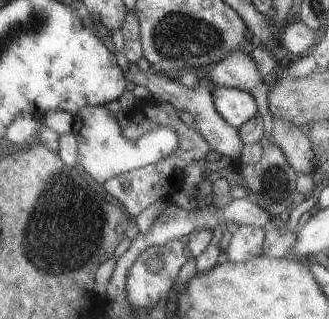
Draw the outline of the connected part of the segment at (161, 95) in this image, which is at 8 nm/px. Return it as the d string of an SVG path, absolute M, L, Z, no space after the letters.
M135 64L129 65L129 73L125 78L134 83L134 85L144 85L152 93L154 100L161 103L167 102L176 110L185 110L194 117L197 131L208 141L210 148L220 154L220 156L229 157L231 160L240 157L245 144L242 142L239 129L229 125L216 110L213 101L213 87L206 81L193 89L186 88L180 81L166 77L166 74L156 72L139 71Z

